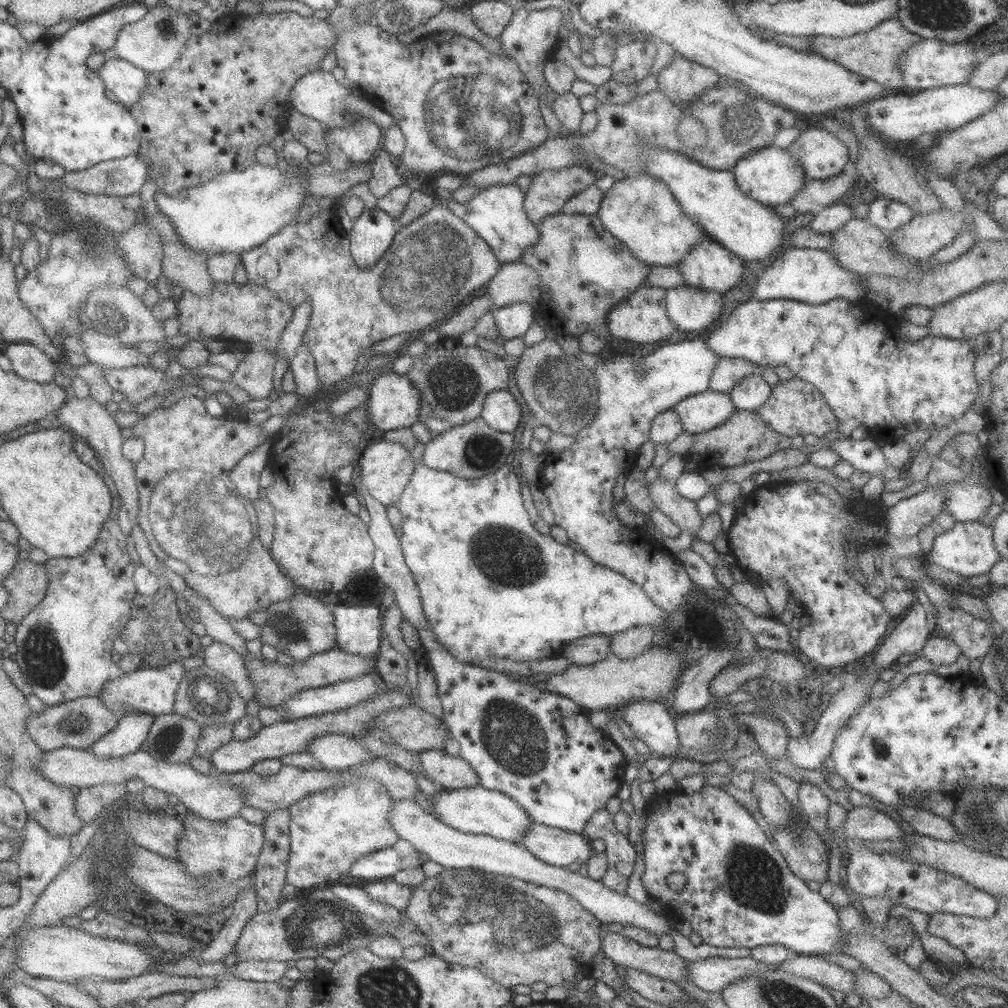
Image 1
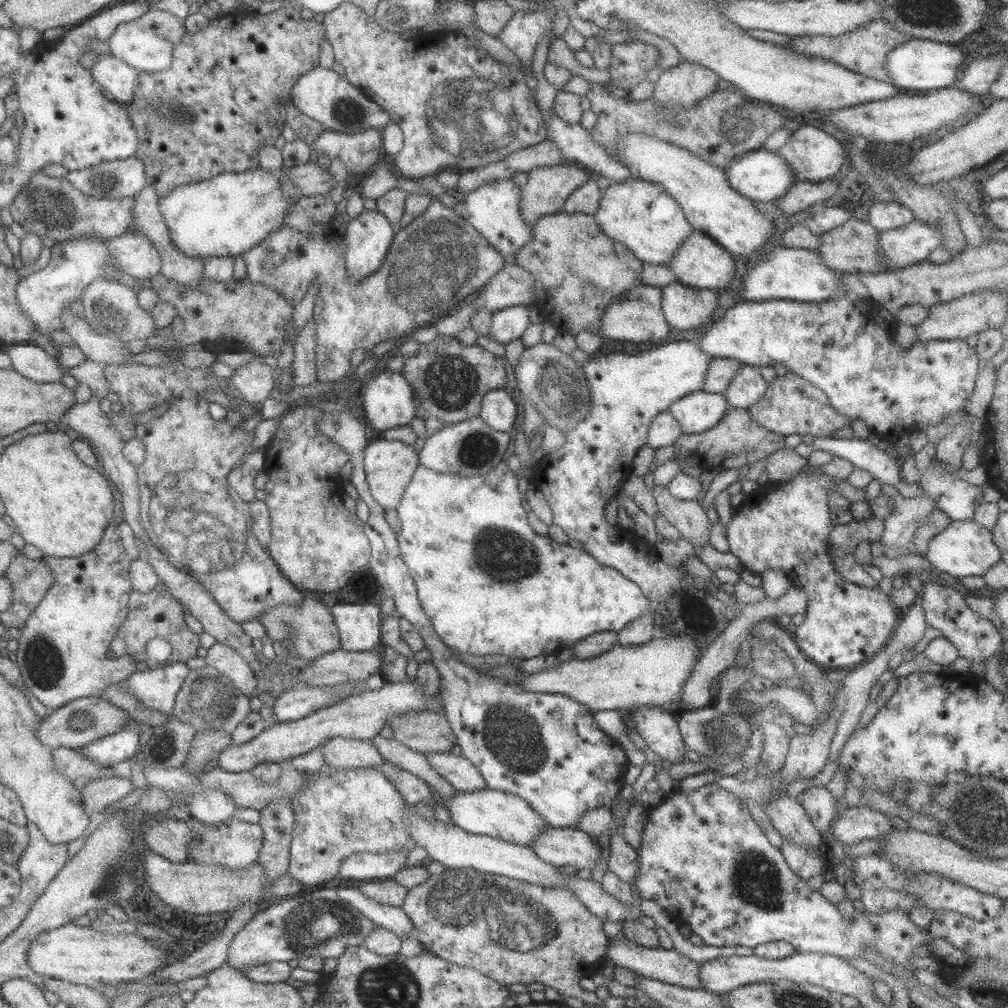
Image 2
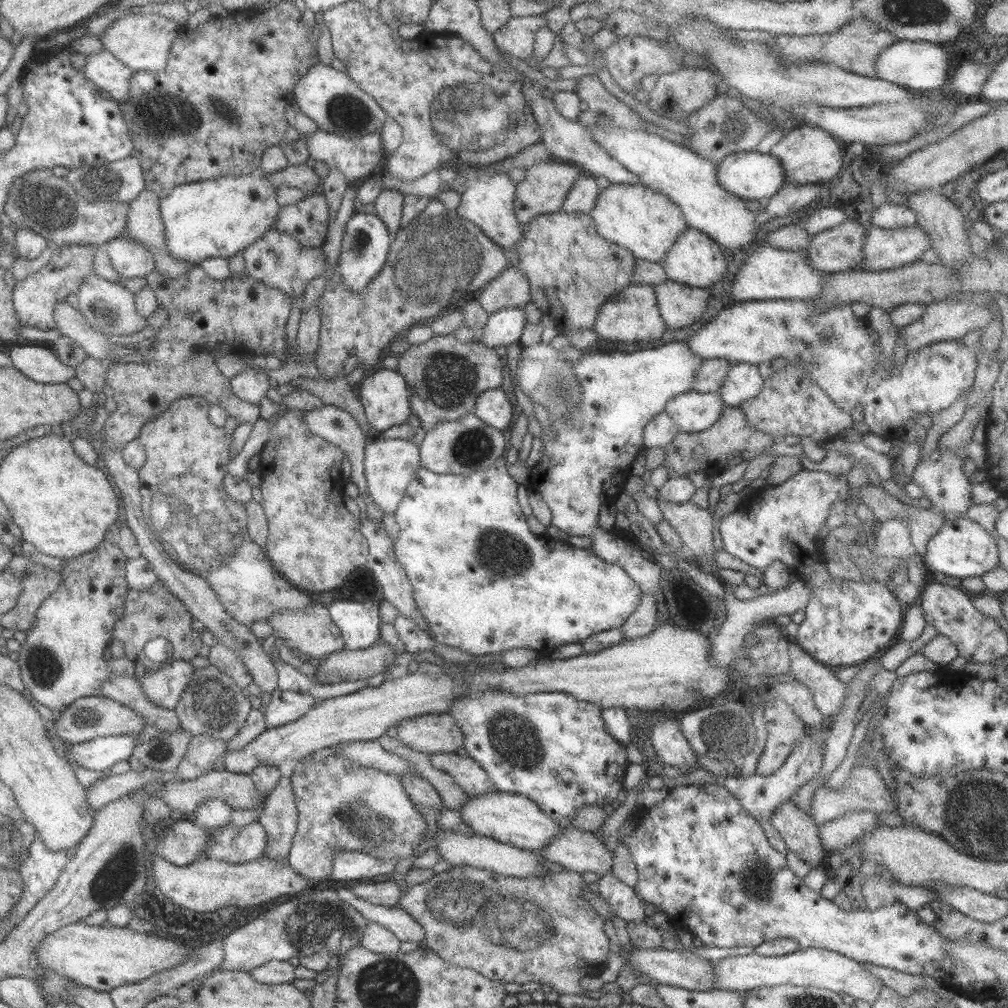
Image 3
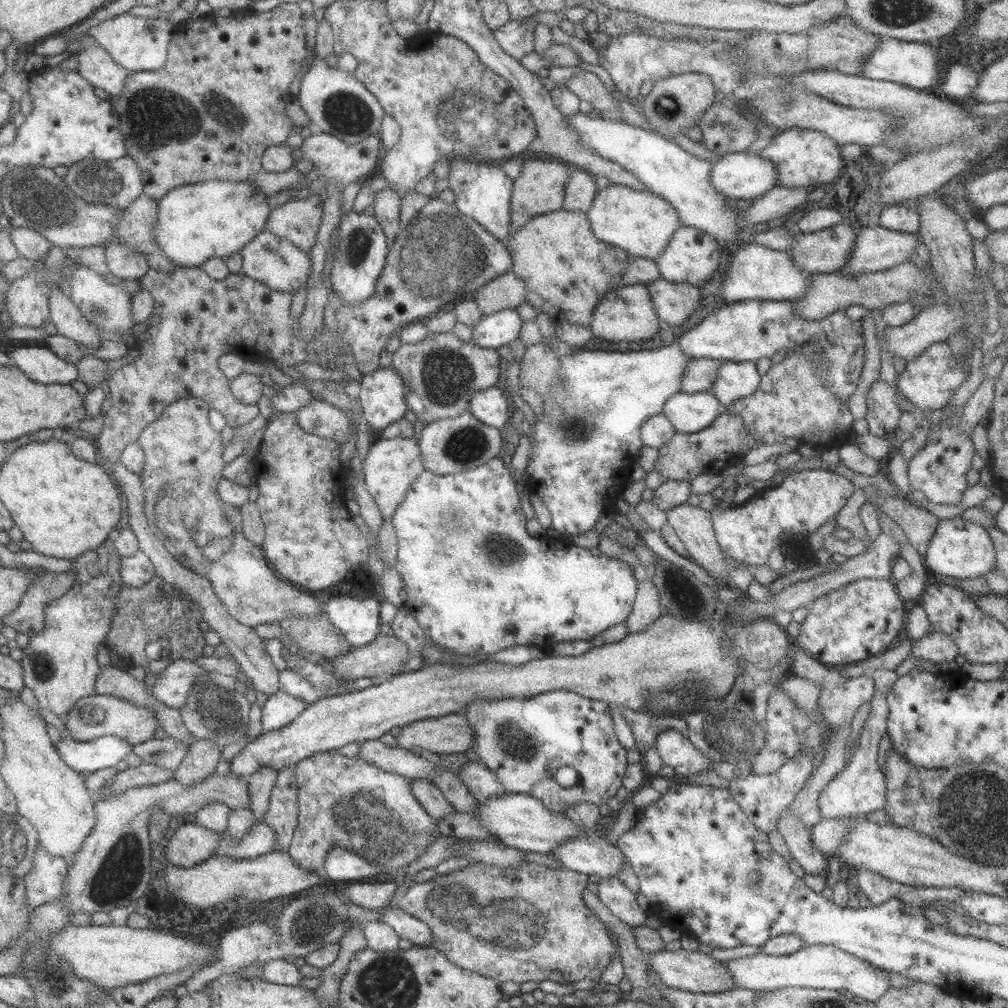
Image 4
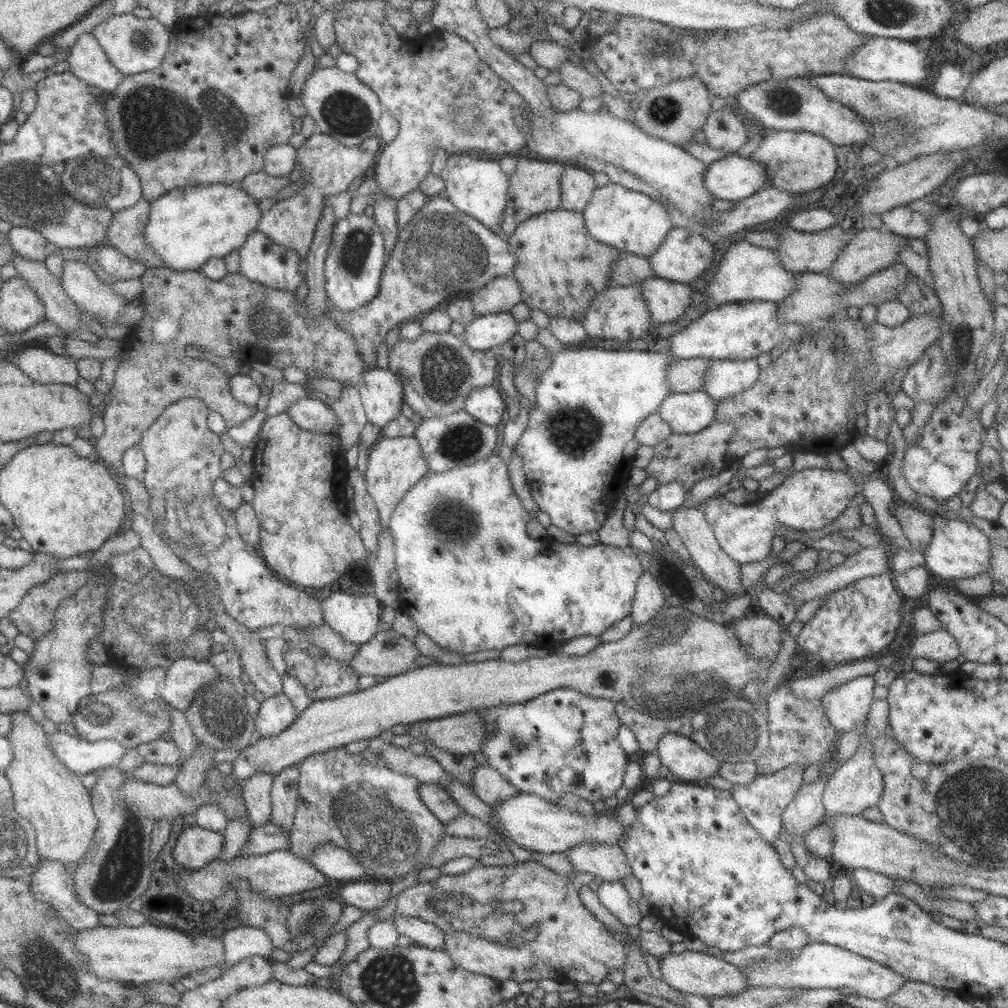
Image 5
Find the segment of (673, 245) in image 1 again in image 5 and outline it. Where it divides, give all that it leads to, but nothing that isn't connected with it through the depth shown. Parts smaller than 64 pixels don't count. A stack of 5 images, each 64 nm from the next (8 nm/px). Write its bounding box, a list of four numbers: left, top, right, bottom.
[581,183,673,258]

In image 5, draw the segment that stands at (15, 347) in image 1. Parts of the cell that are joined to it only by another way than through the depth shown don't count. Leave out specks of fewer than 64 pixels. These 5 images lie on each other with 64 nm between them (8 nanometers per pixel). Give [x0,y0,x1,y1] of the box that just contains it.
[9,347,80,387]

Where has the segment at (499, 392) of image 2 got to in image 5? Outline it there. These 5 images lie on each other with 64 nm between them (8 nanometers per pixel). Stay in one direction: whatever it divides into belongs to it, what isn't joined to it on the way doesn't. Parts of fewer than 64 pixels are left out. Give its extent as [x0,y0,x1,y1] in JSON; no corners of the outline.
[463,385,505,427]

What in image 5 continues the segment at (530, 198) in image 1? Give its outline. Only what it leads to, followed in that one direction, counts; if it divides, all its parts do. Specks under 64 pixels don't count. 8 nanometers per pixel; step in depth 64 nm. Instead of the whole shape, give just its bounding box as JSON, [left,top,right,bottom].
[501,153,566,238]

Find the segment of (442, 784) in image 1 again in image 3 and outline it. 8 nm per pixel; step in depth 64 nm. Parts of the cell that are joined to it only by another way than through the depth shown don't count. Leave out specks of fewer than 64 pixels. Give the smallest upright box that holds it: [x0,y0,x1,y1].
[428,752,496,796]

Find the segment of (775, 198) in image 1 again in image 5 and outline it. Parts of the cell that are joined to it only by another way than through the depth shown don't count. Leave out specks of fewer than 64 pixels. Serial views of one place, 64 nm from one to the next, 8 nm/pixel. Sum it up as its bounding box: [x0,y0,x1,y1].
[702,154,767,203]

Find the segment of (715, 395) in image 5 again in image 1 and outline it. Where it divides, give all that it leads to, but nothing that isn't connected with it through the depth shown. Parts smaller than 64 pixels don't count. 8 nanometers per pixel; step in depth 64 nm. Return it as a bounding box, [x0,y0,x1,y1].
[728,373,770,412]

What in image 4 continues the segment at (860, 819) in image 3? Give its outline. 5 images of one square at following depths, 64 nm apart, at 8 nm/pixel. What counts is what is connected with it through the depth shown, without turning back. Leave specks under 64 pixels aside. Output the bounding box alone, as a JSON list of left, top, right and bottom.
[810,817,857,857]

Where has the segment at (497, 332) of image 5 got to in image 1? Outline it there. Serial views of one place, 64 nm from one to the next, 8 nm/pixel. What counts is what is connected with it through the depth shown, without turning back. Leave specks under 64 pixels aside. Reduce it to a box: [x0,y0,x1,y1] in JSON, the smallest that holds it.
[492,302,536,340]

